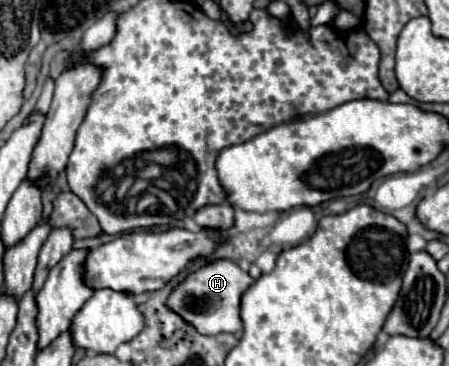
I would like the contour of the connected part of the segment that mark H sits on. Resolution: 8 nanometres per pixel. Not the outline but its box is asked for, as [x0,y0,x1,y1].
[167,260,253,336]

